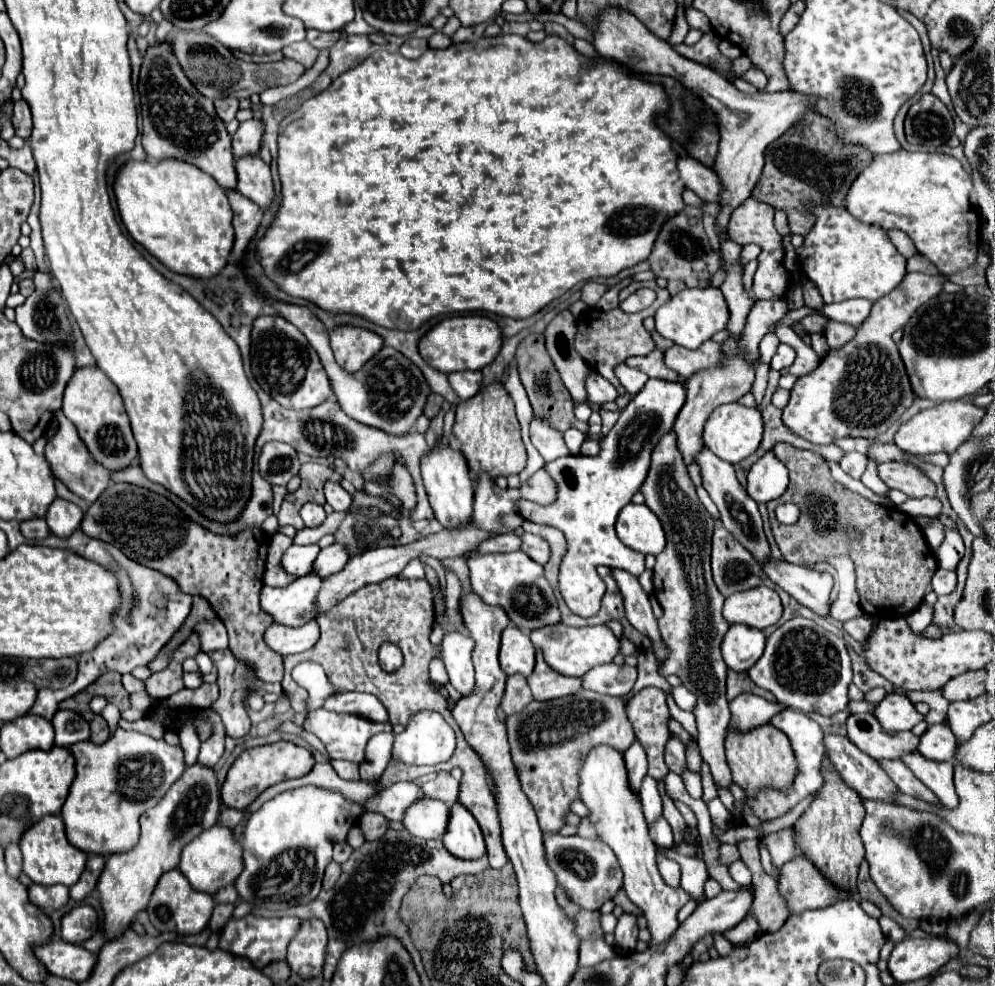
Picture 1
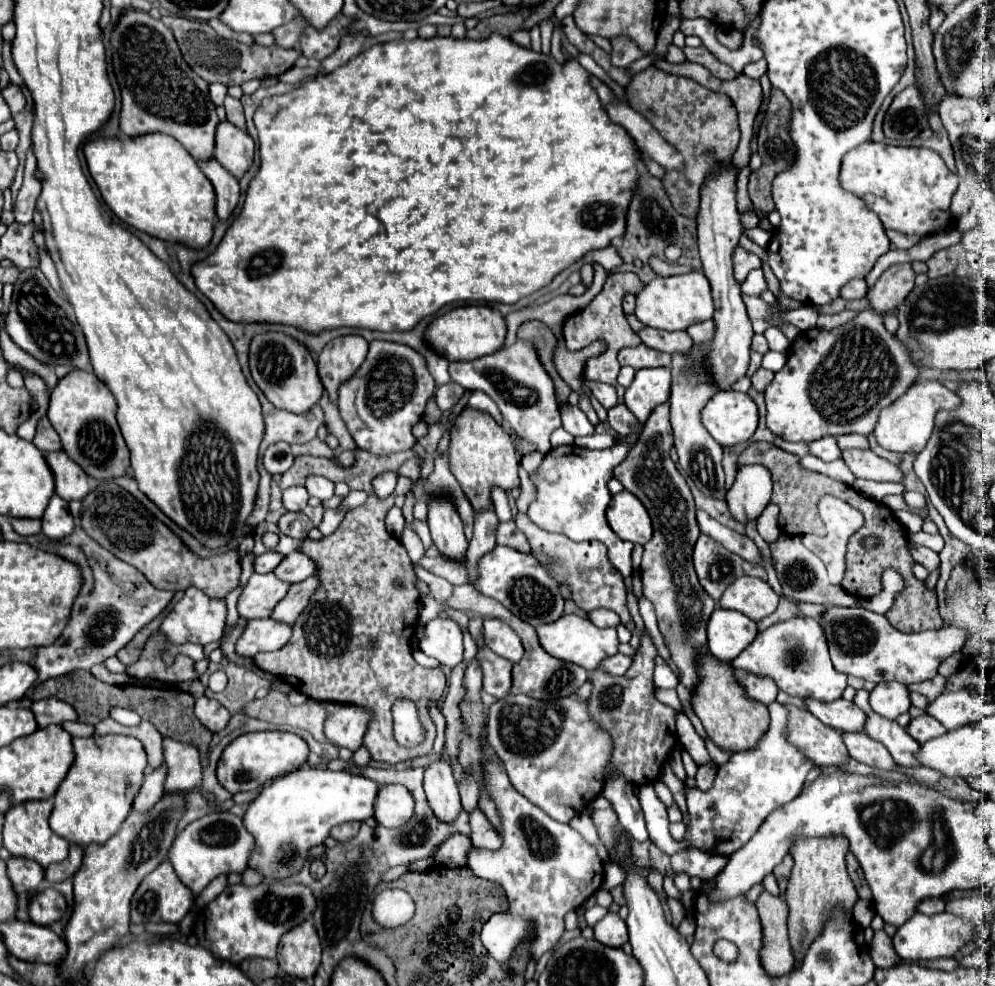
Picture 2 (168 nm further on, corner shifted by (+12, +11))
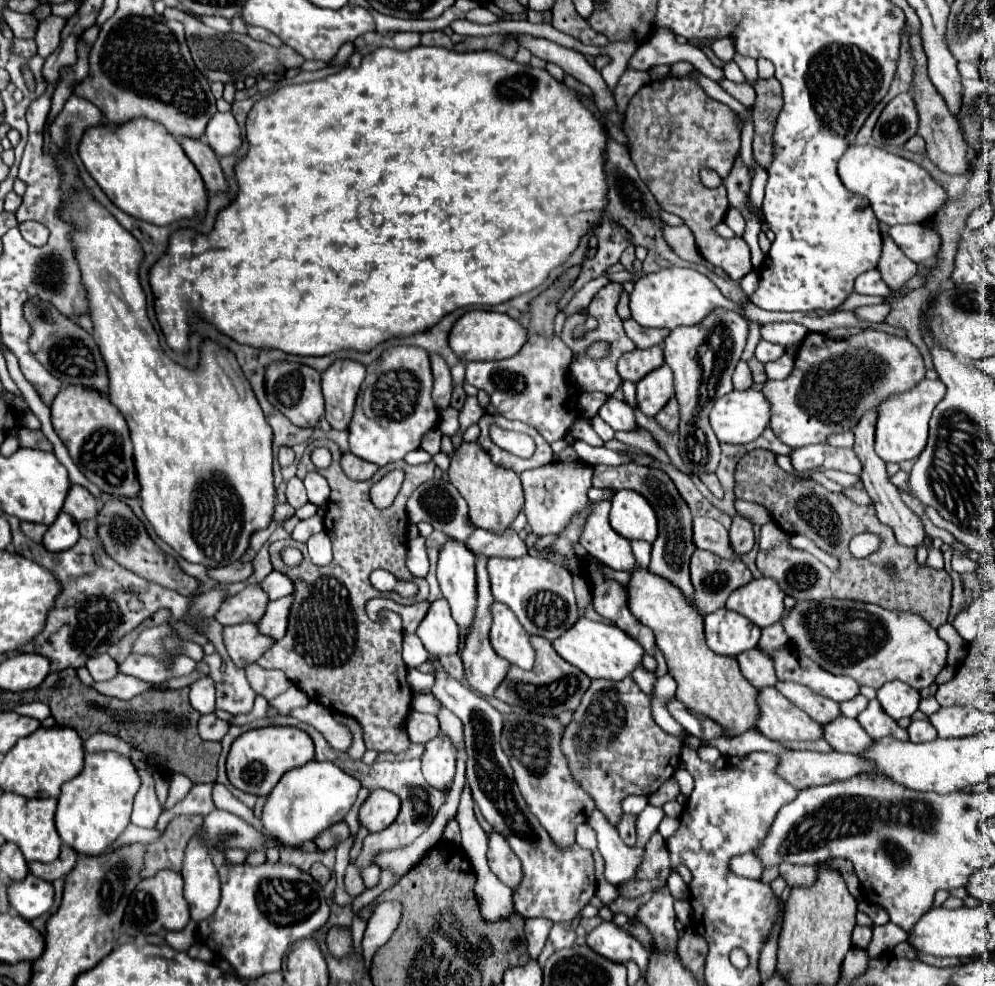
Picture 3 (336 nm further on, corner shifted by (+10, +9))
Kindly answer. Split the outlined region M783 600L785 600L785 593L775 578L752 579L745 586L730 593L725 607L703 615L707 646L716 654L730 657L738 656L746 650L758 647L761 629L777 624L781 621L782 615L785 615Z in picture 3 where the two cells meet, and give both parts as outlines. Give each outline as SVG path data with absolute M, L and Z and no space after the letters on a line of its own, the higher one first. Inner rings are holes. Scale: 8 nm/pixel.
M775 578L752 579L730 593L725 608L748 618L755 626L763 629L781 621L785 615L785 593Z
M722 607L703 618L707 646L716 654L735 657L758 647L761 628L738 612Z

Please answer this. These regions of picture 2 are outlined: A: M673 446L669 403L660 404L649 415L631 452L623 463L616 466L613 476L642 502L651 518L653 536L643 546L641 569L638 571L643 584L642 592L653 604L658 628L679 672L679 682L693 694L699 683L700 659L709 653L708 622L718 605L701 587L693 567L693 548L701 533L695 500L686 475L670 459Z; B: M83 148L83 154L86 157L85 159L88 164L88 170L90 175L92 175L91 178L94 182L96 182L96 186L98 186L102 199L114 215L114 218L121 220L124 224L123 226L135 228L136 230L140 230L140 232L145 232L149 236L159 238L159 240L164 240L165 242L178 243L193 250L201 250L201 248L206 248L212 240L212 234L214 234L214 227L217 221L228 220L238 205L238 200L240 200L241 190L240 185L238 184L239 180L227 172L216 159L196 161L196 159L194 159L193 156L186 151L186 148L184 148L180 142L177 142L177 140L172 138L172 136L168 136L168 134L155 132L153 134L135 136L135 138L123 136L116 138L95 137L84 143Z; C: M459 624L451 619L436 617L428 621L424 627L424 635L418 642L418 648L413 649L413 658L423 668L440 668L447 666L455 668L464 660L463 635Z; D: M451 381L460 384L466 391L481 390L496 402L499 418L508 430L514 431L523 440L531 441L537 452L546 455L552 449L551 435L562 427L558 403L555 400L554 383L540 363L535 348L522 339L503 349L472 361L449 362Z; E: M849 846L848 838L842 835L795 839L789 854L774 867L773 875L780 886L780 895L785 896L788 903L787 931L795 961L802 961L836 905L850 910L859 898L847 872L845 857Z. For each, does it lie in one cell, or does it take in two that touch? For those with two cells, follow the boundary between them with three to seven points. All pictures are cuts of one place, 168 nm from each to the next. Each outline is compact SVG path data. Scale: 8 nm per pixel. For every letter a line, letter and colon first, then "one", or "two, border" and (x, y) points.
A: one
B: two, border (197, 161), (196, 163), (213, 187), (217, 220)
C: two, border (417, 648), (426, 655), (433, 657), (441, 665)
D: one
E: two, border (789, 854), (791, 855), (792, 866), (785, 895)

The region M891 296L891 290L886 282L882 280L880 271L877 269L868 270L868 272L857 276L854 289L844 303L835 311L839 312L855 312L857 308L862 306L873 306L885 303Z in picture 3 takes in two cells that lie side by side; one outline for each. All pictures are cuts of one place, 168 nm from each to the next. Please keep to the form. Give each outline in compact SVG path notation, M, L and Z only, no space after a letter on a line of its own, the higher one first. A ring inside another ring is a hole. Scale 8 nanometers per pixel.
M877 269L868 270L868 272L857 276L853 291L869 296L883 296L887 299L891 296L890 288L882 280L880 271Z
M853 291L849 296L847 296L847 299L844 300L844 303L841 304L835 311L839 312L855 312L857 308L860 308L862 306L873 306L881 303L885 303L888 299L883 296L869 296L866 294L858 294L858 292Z

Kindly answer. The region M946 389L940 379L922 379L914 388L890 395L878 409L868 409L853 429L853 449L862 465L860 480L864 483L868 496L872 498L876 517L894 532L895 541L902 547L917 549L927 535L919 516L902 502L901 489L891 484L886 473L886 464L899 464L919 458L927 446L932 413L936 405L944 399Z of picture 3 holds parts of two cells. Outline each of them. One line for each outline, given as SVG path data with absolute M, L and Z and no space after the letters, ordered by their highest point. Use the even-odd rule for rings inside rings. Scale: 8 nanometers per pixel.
M922 379L917 386L901 393L894 393L877 409L874 450L885 464L901 463L919 458L927 446L929 423L936 405L944 399L946 385L940 379Z
M868 409L862 416L861 421L859 421L858 425L854 426L853 429L855 437L853 449L862 465L862 471L859 475L860 480L864 483L868 496L872 498L876 517L882 524L888 526L894 532L895 541L900 543L902 547L908 546L917 549L921 546L925 537L927 537L925 528L919 516L902 502L902 498L900 498L901 489L898 489L897 486L891 484L889 476L886 473L886 464L876 455L874 443L877 416L877 409Z

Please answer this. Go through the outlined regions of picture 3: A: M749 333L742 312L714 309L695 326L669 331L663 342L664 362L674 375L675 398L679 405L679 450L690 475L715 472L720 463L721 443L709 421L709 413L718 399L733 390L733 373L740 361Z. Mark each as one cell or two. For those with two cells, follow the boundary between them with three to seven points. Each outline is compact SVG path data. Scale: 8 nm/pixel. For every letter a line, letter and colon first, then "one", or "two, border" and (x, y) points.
A: one

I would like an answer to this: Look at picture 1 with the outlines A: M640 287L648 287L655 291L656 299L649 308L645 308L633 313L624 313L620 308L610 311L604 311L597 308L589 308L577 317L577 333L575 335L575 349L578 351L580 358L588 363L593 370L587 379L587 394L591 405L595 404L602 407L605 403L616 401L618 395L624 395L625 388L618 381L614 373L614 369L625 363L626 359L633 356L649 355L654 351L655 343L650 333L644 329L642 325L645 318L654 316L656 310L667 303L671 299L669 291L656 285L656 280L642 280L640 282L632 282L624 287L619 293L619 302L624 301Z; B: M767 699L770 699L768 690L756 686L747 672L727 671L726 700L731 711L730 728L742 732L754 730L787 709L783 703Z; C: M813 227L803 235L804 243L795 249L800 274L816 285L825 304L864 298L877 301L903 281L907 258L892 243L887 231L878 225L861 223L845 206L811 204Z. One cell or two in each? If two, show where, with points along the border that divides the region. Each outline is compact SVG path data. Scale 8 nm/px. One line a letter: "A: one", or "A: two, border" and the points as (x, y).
A: two, border (593, 371), (601, 374), (619, 394)
B: two, border (766, 699), (758, 694), (747, 691), (740, 692), (729, 701)
C: one

